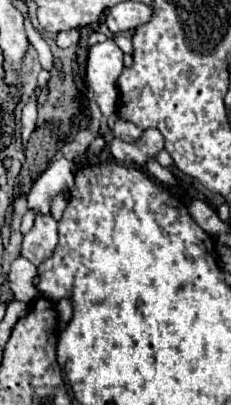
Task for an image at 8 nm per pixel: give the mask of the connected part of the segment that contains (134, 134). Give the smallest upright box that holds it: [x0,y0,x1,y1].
[113,121,141,143]

